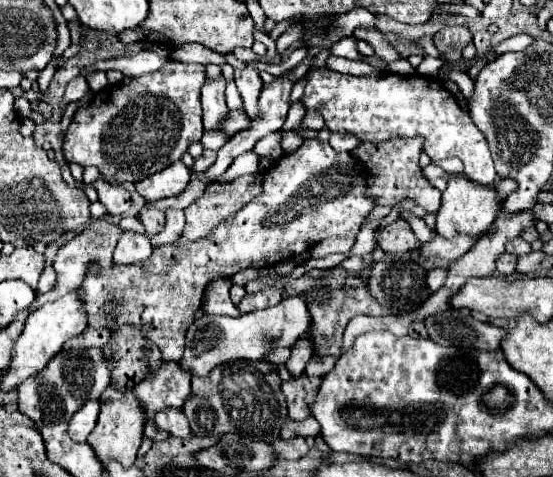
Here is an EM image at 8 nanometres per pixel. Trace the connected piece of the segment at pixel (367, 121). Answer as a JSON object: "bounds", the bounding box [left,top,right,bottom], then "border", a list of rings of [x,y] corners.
{"bounds":[301,67,497,185],"border":[[[321,67],[307,73],[301,103],[307,111],[319,111],[325,119],[325,127],[333,133],[351,133],[359,141],[373,145],[396,137],[421,137],[423,151],[427,151],[429,157],[459,157],[471,181],[489,185],[497,179],[485,135],[481,135],[471,117],[457,105],[439,77],[429,79],[419,73],[411,77],[397,73],[355,77]]]}

